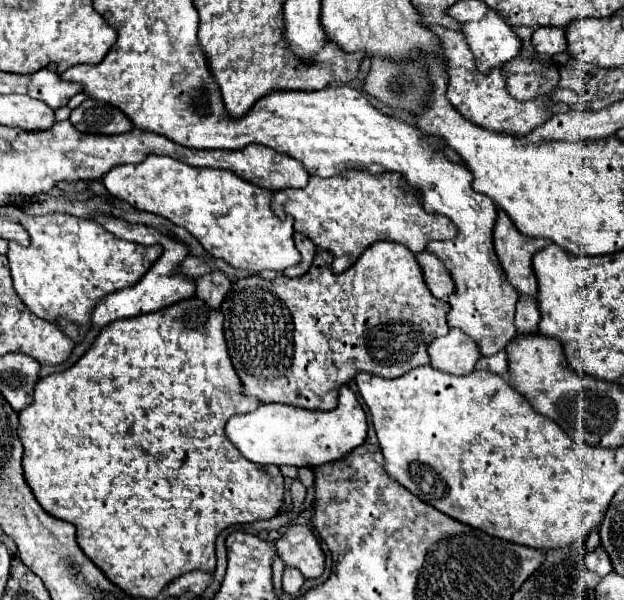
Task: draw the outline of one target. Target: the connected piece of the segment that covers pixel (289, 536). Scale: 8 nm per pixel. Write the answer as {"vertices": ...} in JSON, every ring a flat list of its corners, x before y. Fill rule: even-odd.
{"vertices":[[306,525,288,527,276,541,276,551,286,565,300,569,306,579,320,577,324,571,324,551,312,529]]}

